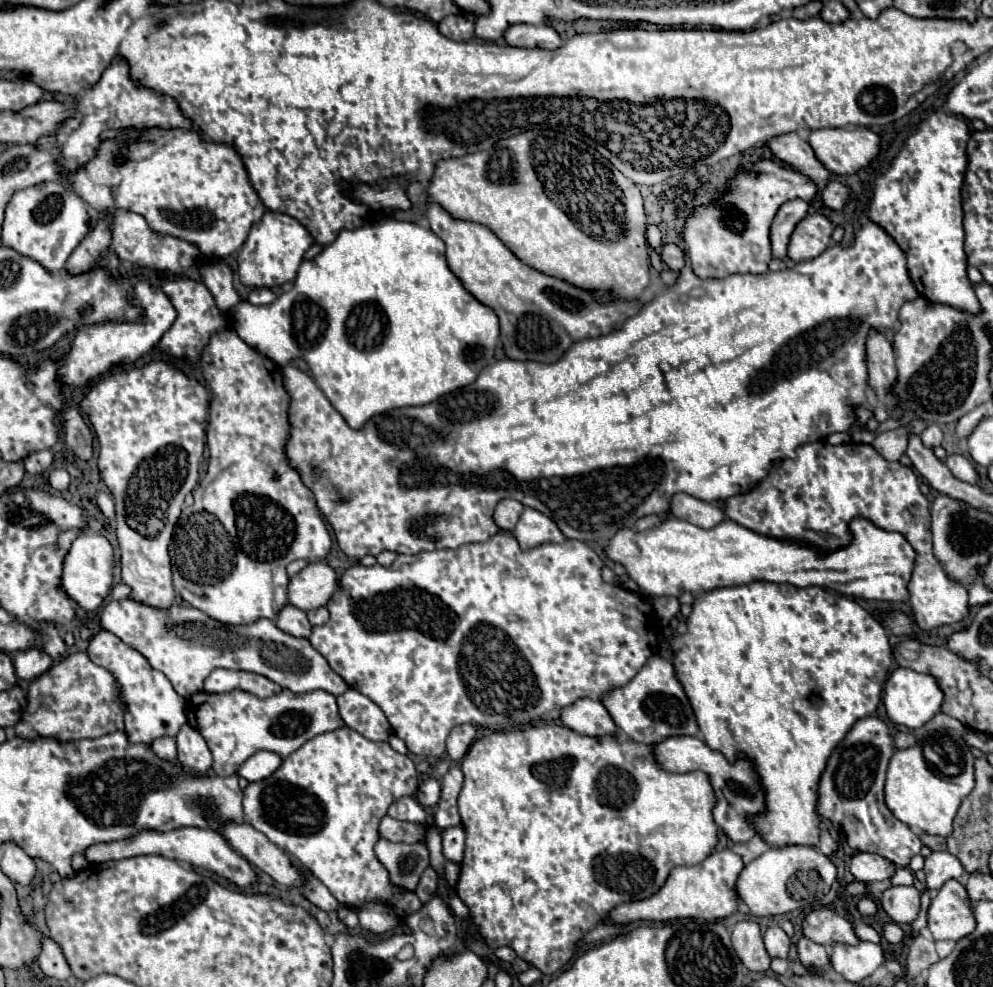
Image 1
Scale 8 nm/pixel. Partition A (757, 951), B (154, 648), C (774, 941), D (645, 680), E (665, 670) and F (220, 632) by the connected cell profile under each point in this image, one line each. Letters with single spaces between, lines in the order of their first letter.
A
B F
C
D E

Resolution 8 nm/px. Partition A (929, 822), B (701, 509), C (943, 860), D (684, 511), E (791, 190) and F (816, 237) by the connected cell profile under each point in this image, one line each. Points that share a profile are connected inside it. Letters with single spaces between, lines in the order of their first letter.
A
B D
C
E
F

